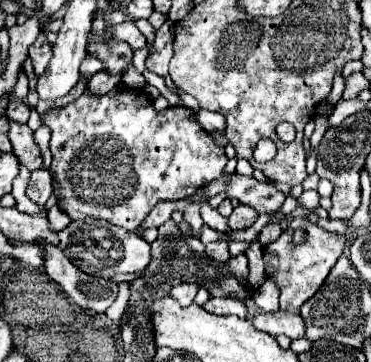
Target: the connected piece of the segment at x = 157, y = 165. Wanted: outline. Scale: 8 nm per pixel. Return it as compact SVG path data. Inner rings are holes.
M136 88L124 90L120 96L116 92L100 98L84 94L66 108L46 114L44 124L52 130L50 150L54 160L50 172L60 184L58 204L72 220L90 216L134 230L160 200L180 200L194 194L200 186L216 180L228 162L224 148L198 124L194 110L178 106L156 112L146 94Z

